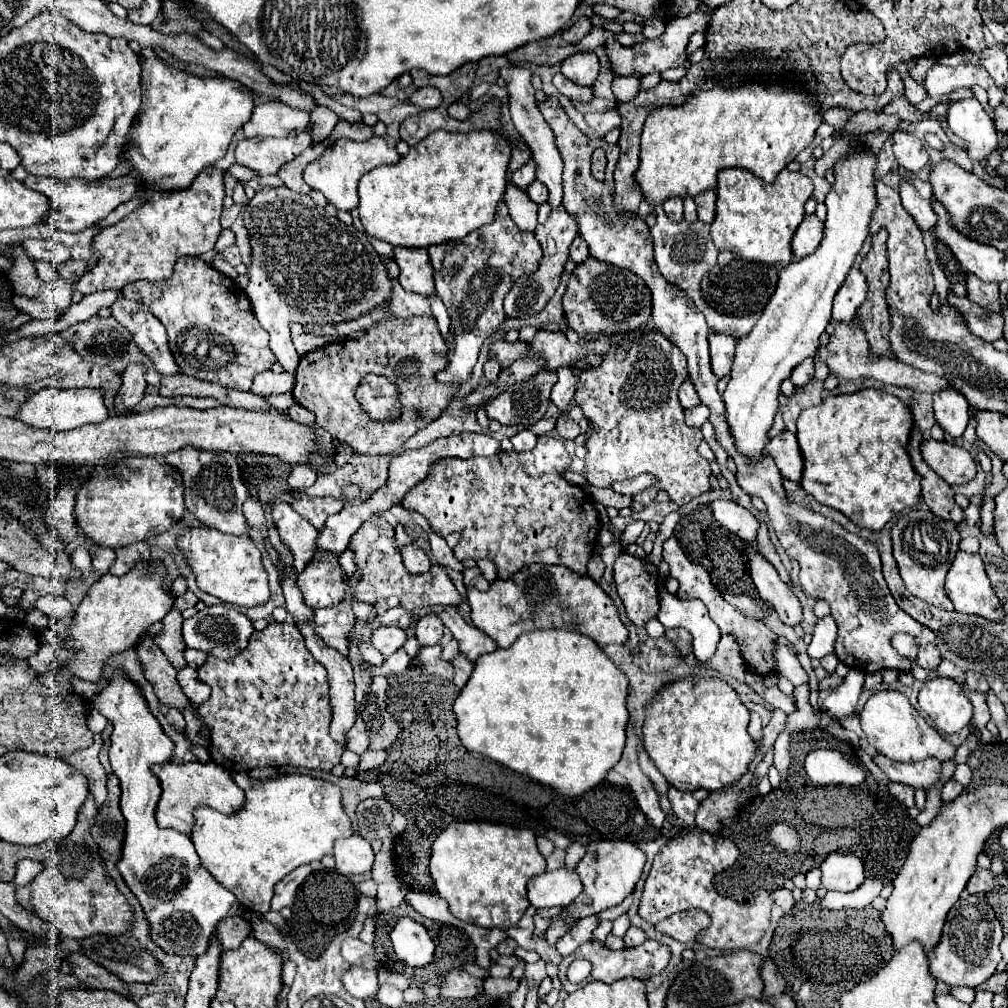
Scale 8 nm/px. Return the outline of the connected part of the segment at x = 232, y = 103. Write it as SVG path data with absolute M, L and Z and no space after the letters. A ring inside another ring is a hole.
M141 48L139 58L143 68L143 104L129 132L123 158L141 174L141 182L147 188L187 188L203 168L225 156L233 134L251 118L255 94L225 76L197 78L171 70L155 52L145 52L145 48Z

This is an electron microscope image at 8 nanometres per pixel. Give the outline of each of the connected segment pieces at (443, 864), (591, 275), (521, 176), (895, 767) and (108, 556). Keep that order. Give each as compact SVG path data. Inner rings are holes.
M455 822L433 842L429 870L437 894L449 902L453 916L463 922L471 918L483 928L511 928L529 908L527 882L545 872L545 858L535 846L535 834L527 828Z
M589 256L585 262L575 266L569 278L563 296L563 310L569 326L581 338L595 336L595 332L631 332L631 328L647 324L651 316L651 294L643 280L633 272L607 266Z
M531 158L523 168L519 168L517 172L513 172L511 180L513 180L519 188L523 188L523 190L525 190L525 188L535 180L535 160Z
M881 754L875 756L875 764L887 774L891 782L901 782L911 788L931 788L941 780L941 762L935 758L925 758L921 762L893 762Z
M89 544L89 552L91 552L91 560L93 560L95 570L99 574L105 574L115 560L115 552L111 548L99 548L97 544Z

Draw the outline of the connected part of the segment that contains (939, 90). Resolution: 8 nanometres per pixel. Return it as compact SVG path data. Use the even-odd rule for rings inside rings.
M935 64L923 82L925 90L929 96L949 96L951 92L957 92L961 88L973 88L981 86L988 94L988 103L992 108L996 108L1002 102L1004 90L997 88L993 78L989 76L983 66L975 64L959 64L955 68Z

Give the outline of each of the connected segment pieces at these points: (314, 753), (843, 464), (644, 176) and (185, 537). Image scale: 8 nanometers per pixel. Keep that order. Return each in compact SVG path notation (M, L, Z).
M271 622L265 630L253 632L249 646L231 660L209 656L197 670L199 678L211 686L211 698L199 706L199 714L211 730L211 760L229 772L247 772L253 768L283 764L309 770L329 772L341 762L343 748L329 736L331 706L329 684L323 664L319 664L303 644L303 636L295 624Z
M875 388L829 396L819 406L805 408L797 418L797 440L805 460L801 488L815 496L819 504L843 512L855 524L869 530L881 530L893 516L909 506L915 506L921 498L921 476L915 468L911 468L911 458L907 456L911 424L911 408L897 396Z
M741 86L697 90L689 102L681 106L663 106L651 112L641 134L641 166L635 172L635 182L641 188L647 204L657 206L669 198L695 198L707 188L717 188L717 172L725 168L743 168L753 172L763 182L773 182L777 174L805 150L821 124L821 114L813 100L797 88L777 86Z
M197 526L185 530L179 536L177 544L179 550L185 554L185 558L189 560L189 564L193 566L193 572L197 576L197 586L203 592L243 608L253 608L269 600L271 592L269 592L267 572L263 568L261 550L255 546L253 540L249 540L249 536L231 536L207 526Z

